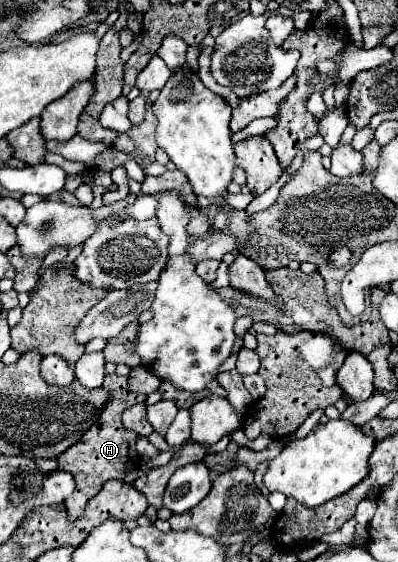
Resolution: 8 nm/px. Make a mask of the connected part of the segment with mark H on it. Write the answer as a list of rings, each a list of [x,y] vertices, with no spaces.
[[[117,373],[105,375],[103,389],[111,391],[111,399],[105,405],[105,409],[101,409],[97,423],[93,423],[93,427],[89,427],[89,431],[85,431],[85,435],[73,447],[69,447],[69,451],[65,451],[65,455],[57,457],[57,469],[69,471],[75,477],[75,491],[65,501],[69,521],[77,521],[79,515],[85,513],[87,501],[97,495],[97,491],[101,489],[101,483],[105,483],[107,479],[123,481],[125,469],[129,469],[129,465],[131,465],[131,447],[135,443],[137,433],[123,429],[121,413],[125,411],[125,407],[143,403],[145,395],[131,393],[127,389],[127,377],[119,377]]]

